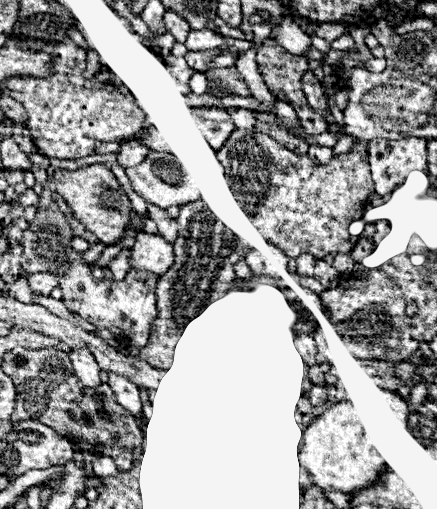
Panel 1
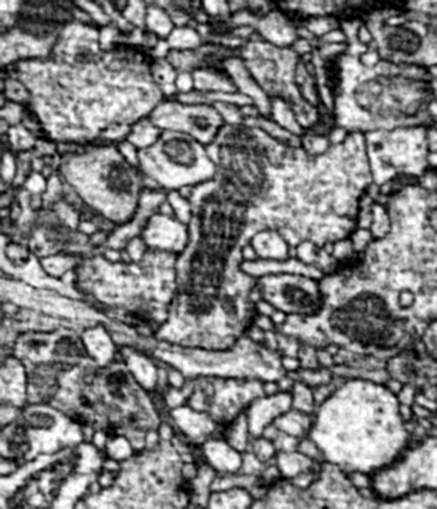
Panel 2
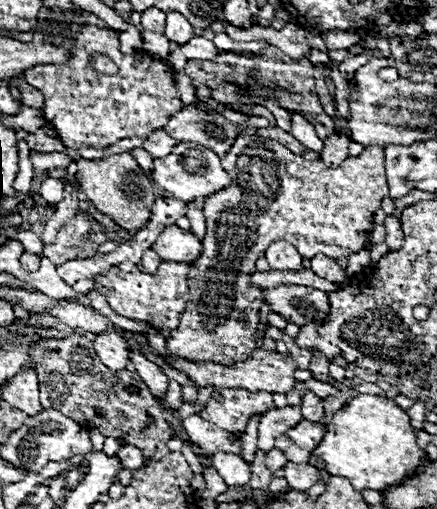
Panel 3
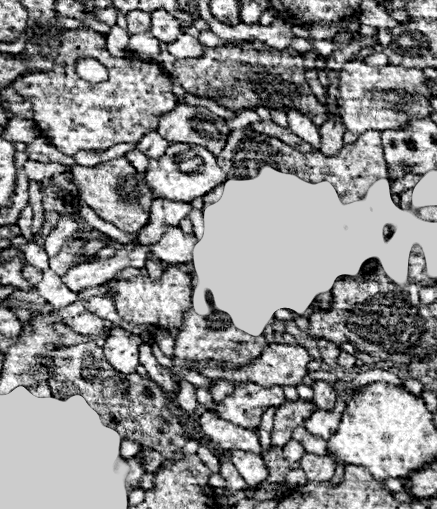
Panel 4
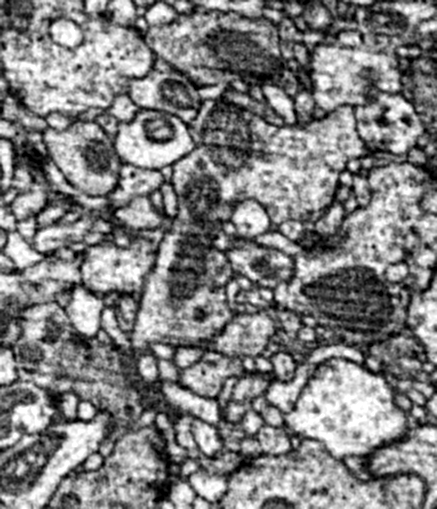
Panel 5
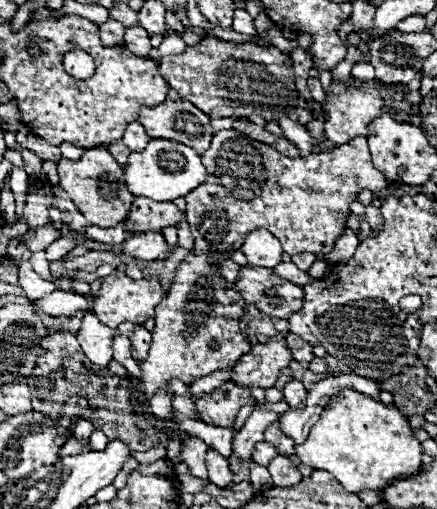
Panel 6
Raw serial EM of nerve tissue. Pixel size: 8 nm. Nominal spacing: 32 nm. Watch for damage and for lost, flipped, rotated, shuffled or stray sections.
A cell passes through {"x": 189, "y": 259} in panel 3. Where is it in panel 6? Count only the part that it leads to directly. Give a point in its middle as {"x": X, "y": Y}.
{"x": 151, "y": 246}

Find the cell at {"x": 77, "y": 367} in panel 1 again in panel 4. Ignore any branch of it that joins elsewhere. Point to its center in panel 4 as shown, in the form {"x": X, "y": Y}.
{"x": 121, "y": 350}

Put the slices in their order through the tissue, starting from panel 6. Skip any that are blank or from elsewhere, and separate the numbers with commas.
6, 5, 4, 3, 2, 1

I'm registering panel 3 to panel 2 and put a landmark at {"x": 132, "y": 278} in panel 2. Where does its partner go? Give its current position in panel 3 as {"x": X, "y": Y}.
{"x": 146, "y": 288}

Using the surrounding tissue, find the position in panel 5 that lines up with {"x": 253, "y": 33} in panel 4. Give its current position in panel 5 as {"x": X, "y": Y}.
{"x": 230, "y": 4}

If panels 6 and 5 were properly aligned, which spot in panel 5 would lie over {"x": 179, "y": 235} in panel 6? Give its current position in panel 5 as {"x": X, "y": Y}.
{"x": 166, "y": 203}

